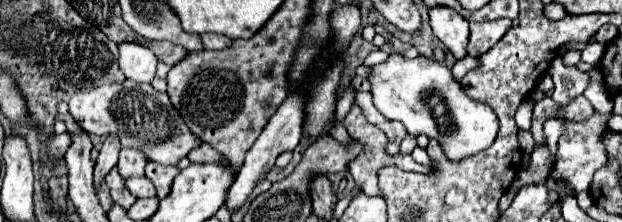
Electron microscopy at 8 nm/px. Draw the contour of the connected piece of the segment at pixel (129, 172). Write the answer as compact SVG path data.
M124 148L120 152L120 160L118 160L118 170L122 178L136 178L136 176L144 176L144 166L146 166L146 156L140 150L134 148Z

